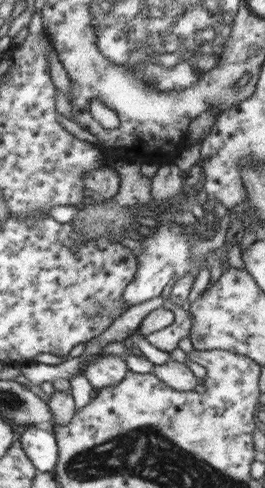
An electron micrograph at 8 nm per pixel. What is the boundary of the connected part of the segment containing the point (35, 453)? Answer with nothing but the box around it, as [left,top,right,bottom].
[19,427,58,472]

